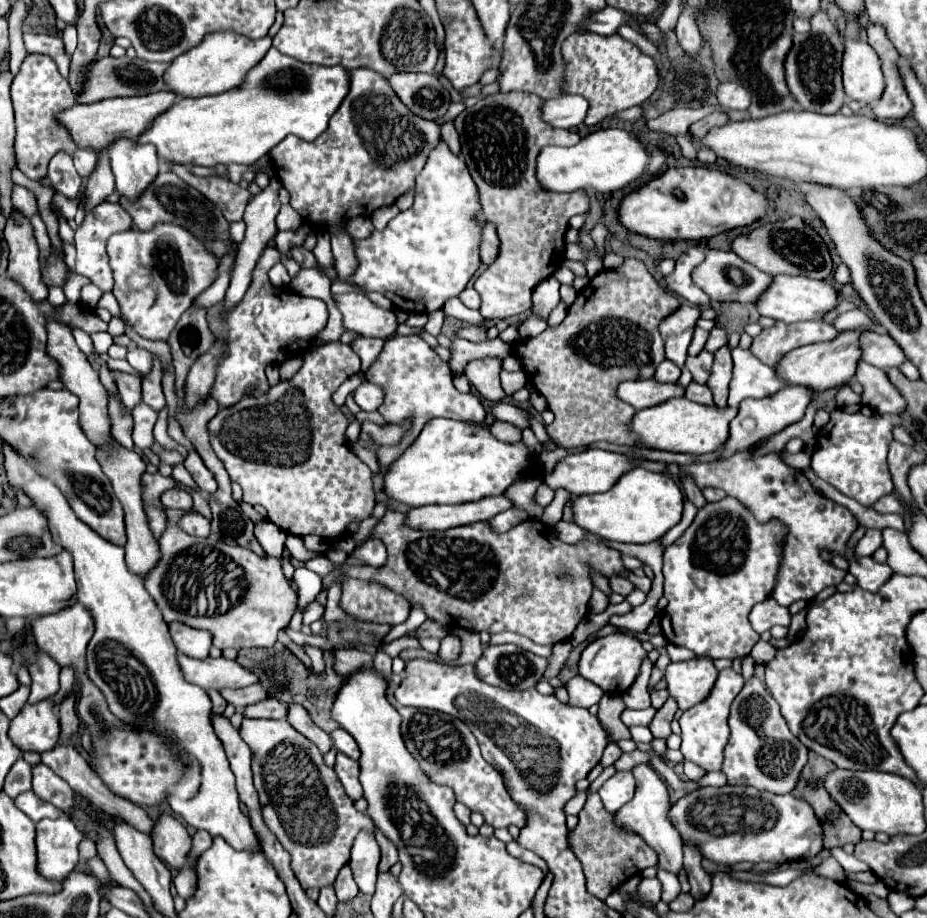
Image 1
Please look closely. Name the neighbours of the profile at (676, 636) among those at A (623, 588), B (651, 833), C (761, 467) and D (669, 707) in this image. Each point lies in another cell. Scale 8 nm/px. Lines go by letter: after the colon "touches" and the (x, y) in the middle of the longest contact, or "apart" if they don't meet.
A: apart
B: apart
C: touches (765, 523)
D: apart

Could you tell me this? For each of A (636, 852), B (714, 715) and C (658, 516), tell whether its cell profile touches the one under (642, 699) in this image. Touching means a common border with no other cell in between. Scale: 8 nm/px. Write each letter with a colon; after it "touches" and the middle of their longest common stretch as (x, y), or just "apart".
A: apart
B: apart
C: apart

